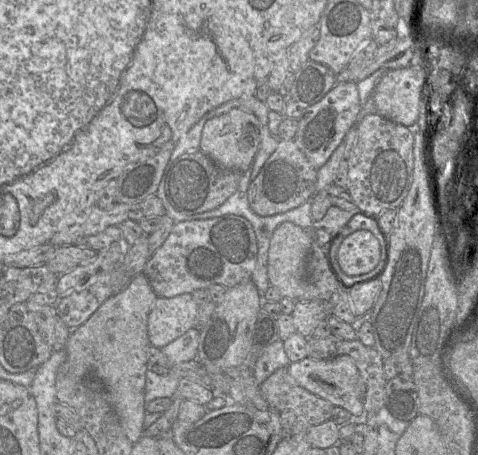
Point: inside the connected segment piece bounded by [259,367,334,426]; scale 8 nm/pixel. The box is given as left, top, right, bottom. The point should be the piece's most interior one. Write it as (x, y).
(280, 390)

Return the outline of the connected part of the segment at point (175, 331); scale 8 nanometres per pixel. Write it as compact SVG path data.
M184 293L172 298L157 297L147 322L150 344L162 348L194 328L198 308L199 305L191 293Z

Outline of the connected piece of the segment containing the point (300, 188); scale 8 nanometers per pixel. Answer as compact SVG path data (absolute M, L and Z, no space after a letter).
M279 140L276 150L249 185L250 208L256 214L265 217L284 213L300 206L315 194L317 171L294 140Z

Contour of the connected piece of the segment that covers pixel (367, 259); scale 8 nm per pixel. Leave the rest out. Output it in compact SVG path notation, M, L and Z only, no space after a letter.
M357 230L346 236L337 252L339 267L349 276L370 273L376 268L380 258L380 243L368 230Z

